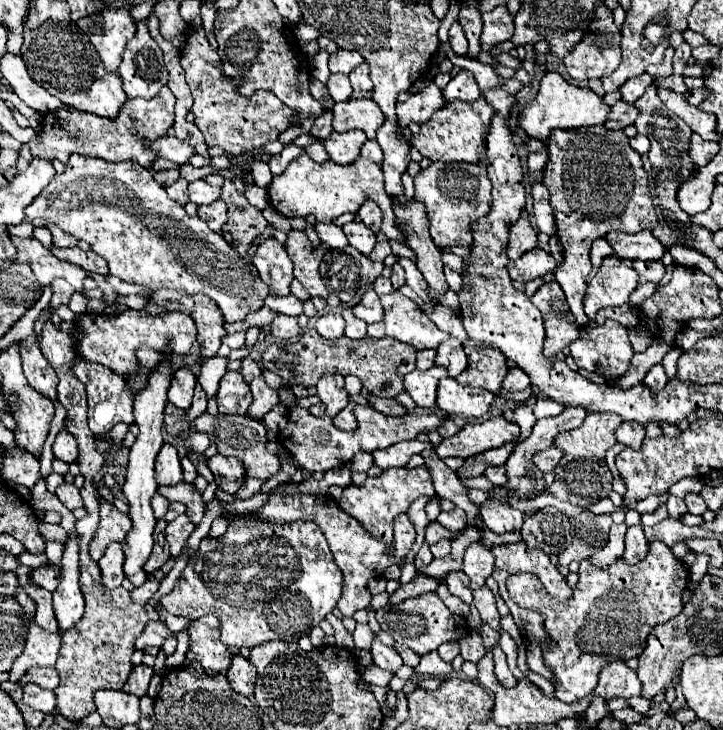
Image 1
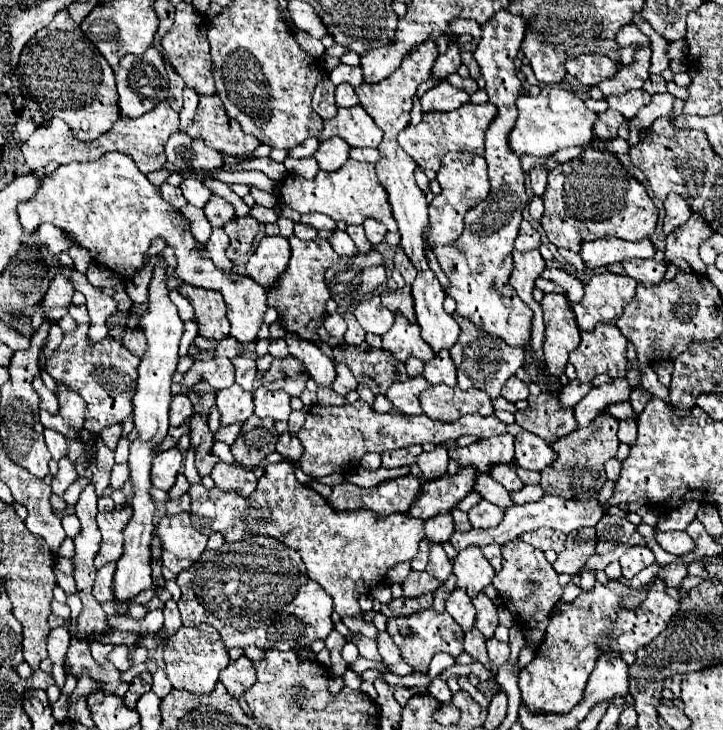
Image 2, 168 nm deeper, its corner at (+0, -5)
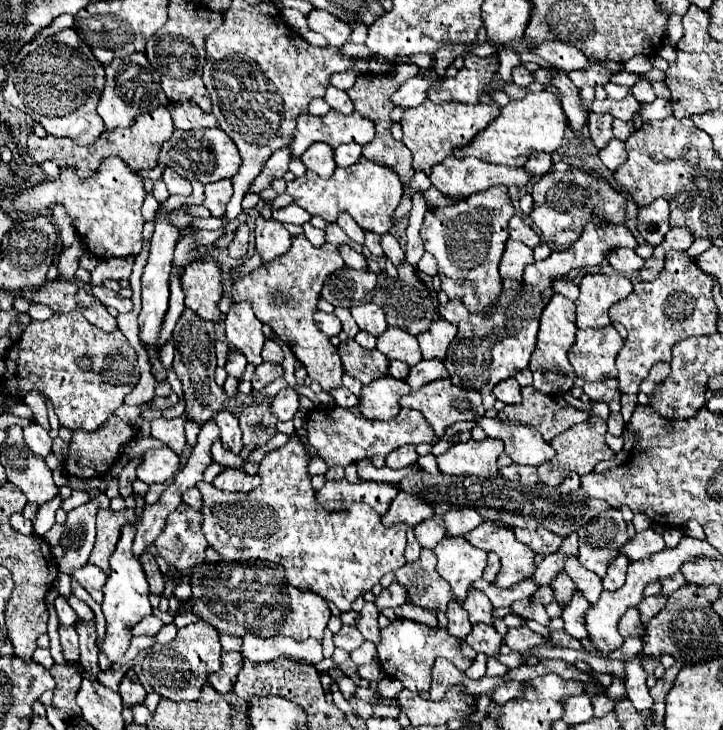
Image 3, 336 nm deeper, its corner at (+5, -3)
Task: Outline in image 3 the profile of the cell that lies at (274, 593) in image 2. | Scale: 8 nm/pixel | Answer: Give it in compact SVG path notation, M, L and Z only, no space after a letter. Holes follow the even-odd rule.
M202 562L190 570L192 598L180 602L180 614L196 614L212 624L218 634L244 636L246 632L270 638L290 636L294 640L322 640L330 608L328 602L308 590L300 590L286 582L286 572L266 562Z

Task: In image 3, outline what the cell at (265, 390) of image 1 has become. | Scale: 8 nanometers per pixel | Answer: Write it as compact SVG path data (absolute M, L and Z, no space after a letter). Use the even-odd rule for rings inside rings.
M284 388L280 390L272 400L270 400L270 410L272 414L278 416L278 420L292 420L296 410L298 410L298 394L294 388Z

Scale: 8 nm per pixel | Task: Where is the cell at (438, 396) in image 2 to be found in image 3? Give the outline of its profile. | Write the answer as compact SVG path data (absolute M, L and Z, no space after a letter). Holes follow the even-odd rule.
M448 378L436 380L416 392L410 392L408 396L402 396L400 404L404 408L420 410L440 438L454 422L472 420L476 416L484 416L486 412L478 392L456 388Z

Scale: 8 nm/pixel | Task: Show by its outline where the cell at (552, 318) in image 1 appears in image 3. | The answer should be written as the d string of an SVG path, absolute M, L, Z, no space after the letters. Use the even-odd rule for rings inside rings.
M554 294L550 302L546 304L542 316L540 316L540 330L538 330L538 342L532 352L530 360L530 370L534 372L534 388L544 392L544 394L564 394L570 392L574 386L574 368L570 366L566 354L570 346L574 344L574 334L576 334L576 320L574 320L574 302Z

